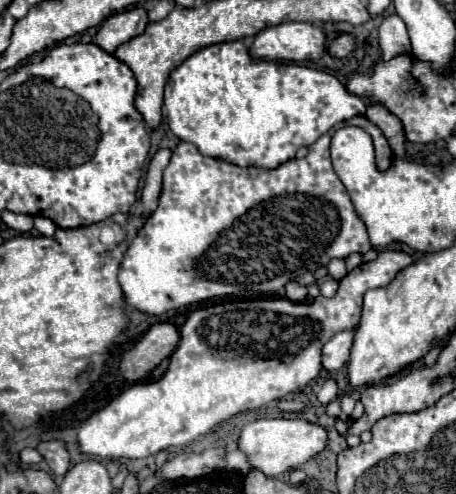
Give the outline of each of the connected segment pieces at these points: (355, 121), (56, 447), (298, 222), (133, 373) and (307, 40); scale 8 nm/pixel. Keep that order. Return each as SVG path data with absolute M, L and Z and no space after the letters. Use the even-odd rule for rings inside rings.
M354 116L354 118L346 120L344 124L346 126L360 126L360 128L364 128L372 136L374 148L376 148L376 164L378 164L378 170L386 172L392 166L394 154L392 154L392 148L388 144L388 140L382 134L382 130L378 130L378 126L374 126L374 122L370 122L366 116Z
M62 440L38 442L38 452L42 454L42 458L44 458L50 466L58 466L62 474L66 472L68 464L70 464L70 454L68 454L66 442L62 442Z
M332 126L330 132L326 132L324 136L320 136L310 148L308 154L304 158L292 158L284 164L280 164L278 168L272 170L264 170L264 168L242 168L236 166L232 162L226 162L222 158L212 158L212 156L204 156L194 144L190 142L180 142L172 156L170 156L170 164L164 170L164 188L162 188L162 196L160 196L160 204L158 208L150 214L150 218L146 220L146 224L142 226L142 230L136 234L136 238L132 240L130 248L124 254L124 260L120 264L120 272L118 272L118 282L122 286L122 292L126 296L128 306L138 308L140 312L146 314L164 314L172 308L182 308L188 304L196 304L208 298L218 298L218 296L228 296L228 294L242 294L242 292L278 292L280 288L286 286L288 280L296 280L298 276L302 276L304 272L316 270L320 266L326 266L332 258L346 258L354 252L364 254L366 250L372 248L368 232L366 232L366 224L362 222L362 218L358 216L358 212L354 210L344 184L338 180L338 176L332 170L332 162L330 162L330 154L328 154L328 146L330 146L330 138L332 134L338 130L340 126Z
M168 322L154 324L140 338L140 342L122 356L122 362L120 362L122 376L130 382L144 378L152 368L160 364L162 358L172 354L172 350L178 344L178 338L180 338L178 330L172 324Z
M288 22L256 34L248 52L252 60L316 60L326 52L326 36L308 22Z

